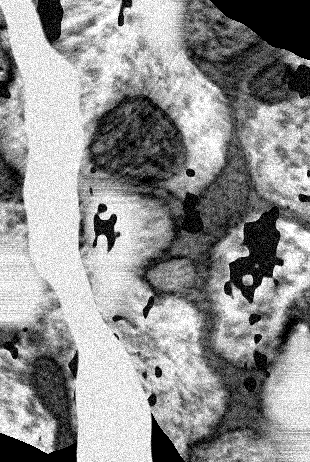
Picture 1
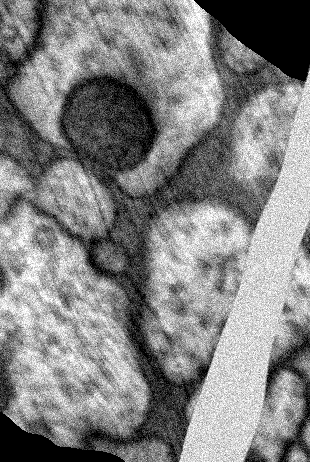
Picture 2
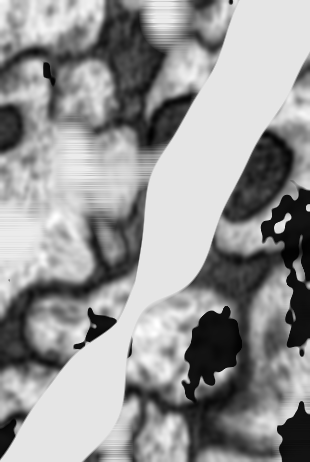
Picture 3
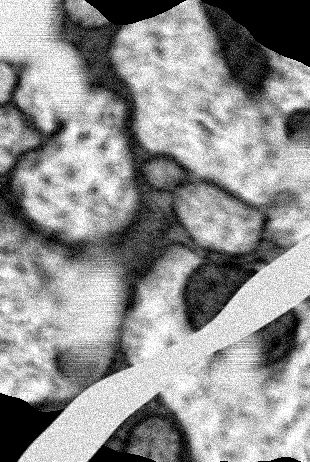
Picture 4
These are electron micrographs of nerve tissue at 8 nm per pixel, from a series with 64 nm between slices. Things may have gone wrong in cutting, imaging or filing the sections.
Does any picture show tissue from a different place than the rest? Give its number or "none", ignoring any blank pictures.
none

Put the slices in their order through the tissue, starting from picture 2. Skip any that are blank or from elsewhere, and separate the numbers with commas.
2, 3, 4, 1

